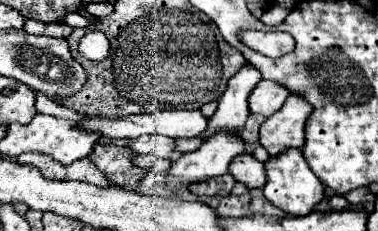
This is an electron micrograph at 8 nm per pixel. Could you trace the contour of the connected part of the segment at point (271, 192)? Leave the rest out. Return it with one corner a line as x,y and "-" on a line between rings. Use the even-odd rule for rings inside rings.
287,149
279,157
271,157
265,163
267,169
267,185
263,187
263,193
267,201
271,201
275,207
283,209
289,215
309,215
313,205
317,205
323,199
323,183
315,177
311,167
307,165
301,149

